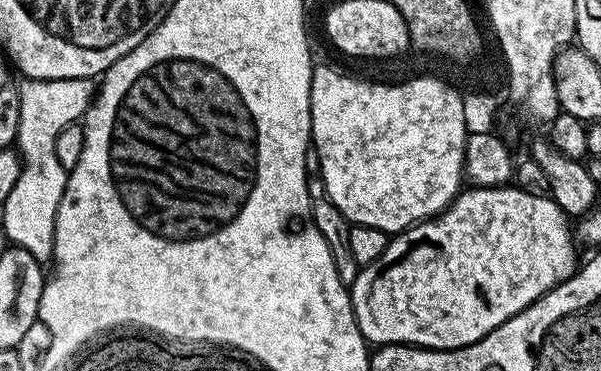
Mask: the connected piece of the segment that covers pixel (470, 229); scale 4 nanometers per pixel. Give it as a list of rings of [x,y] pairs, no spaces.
[[[515,184],[467,188],[434,218],[428,218],[426,222],[416,222],[408,230],[399,231],[388,241],[385,252],[381,252],[381,256],[377,260],[373,260],[373,264],[360,269],[355,281],[349,286],[351,307],[360,331],[368,343],[384,346],[396,344],[421,346],[424,350],[456,350],[481,340],[489,332],[493,332],[501,324],[505,324],[505,320],[517,316],[526,306],[533,305],[543,294],[547,294],[554,286],[561,285],[566,278],[570,278],[577,269],[575,246],[577,247],[577,242],[573,237],[573,226],[568,215],[564,214],[563,209],[546,193],[530,194],[527,190],[518,190]]]

